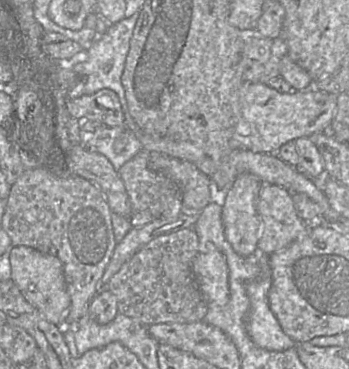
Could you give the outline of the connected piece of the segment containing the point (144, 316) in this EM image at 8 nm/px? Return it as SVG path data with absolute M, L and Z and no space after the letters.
M193 228L159 235L142 246L107 282L106 288L117 299L118 313L146 326L203 321L209 306L192 271L198 252L199 239Z

